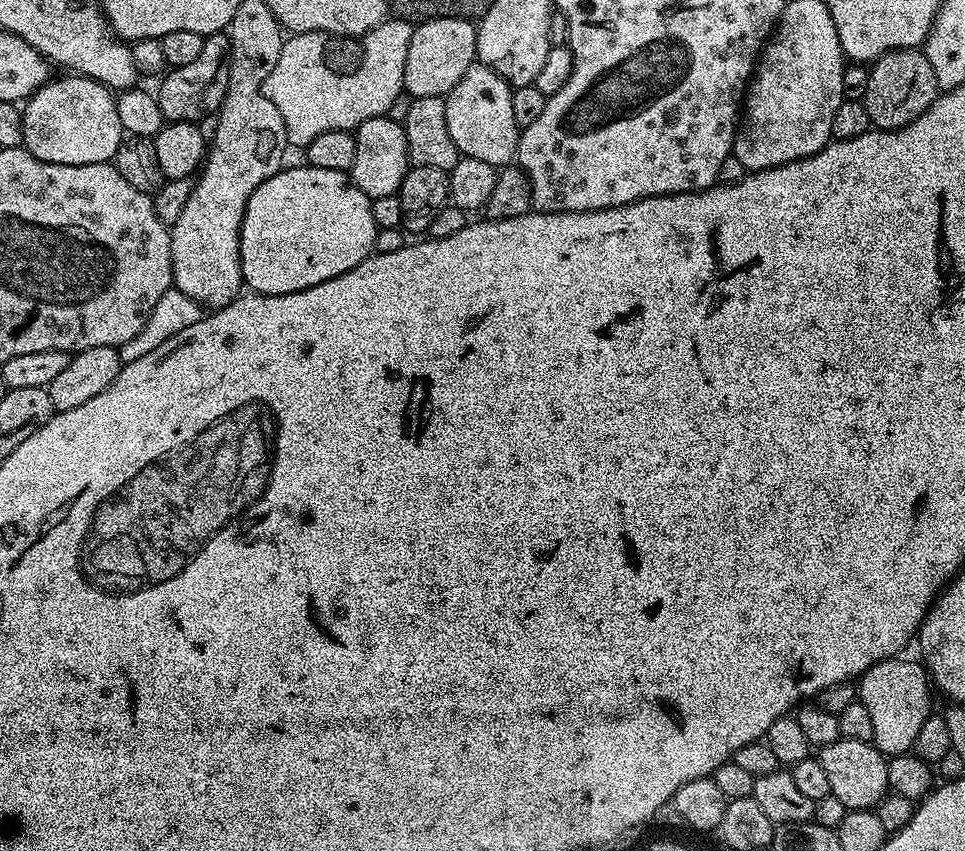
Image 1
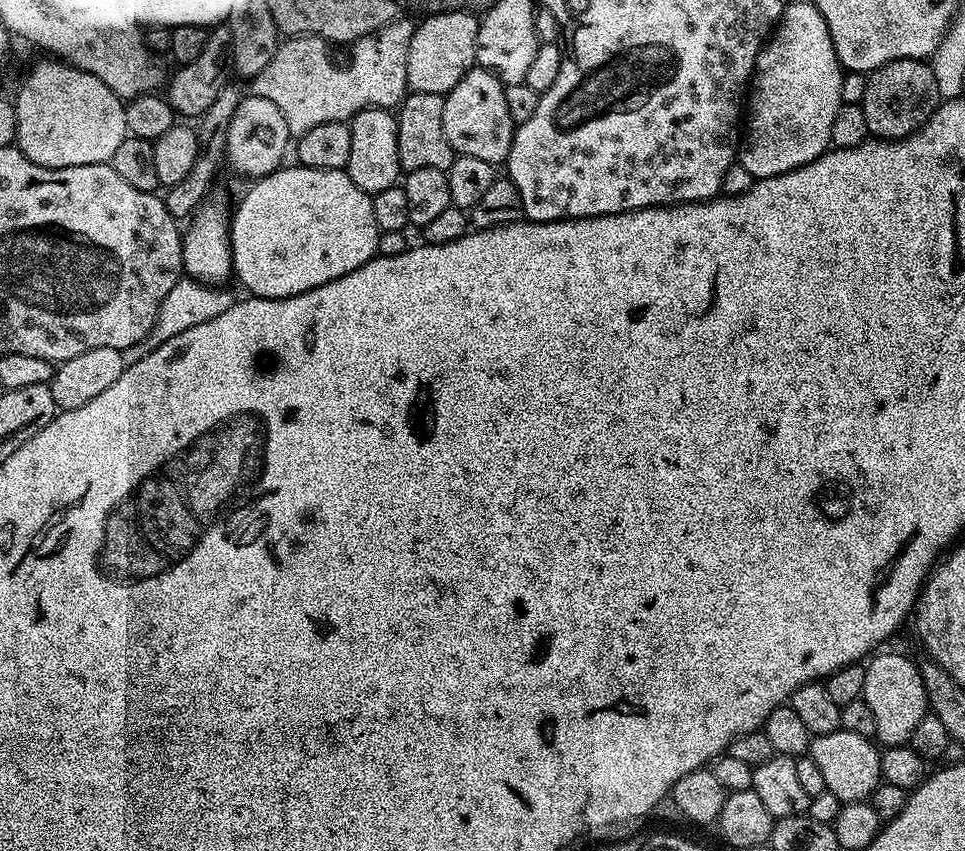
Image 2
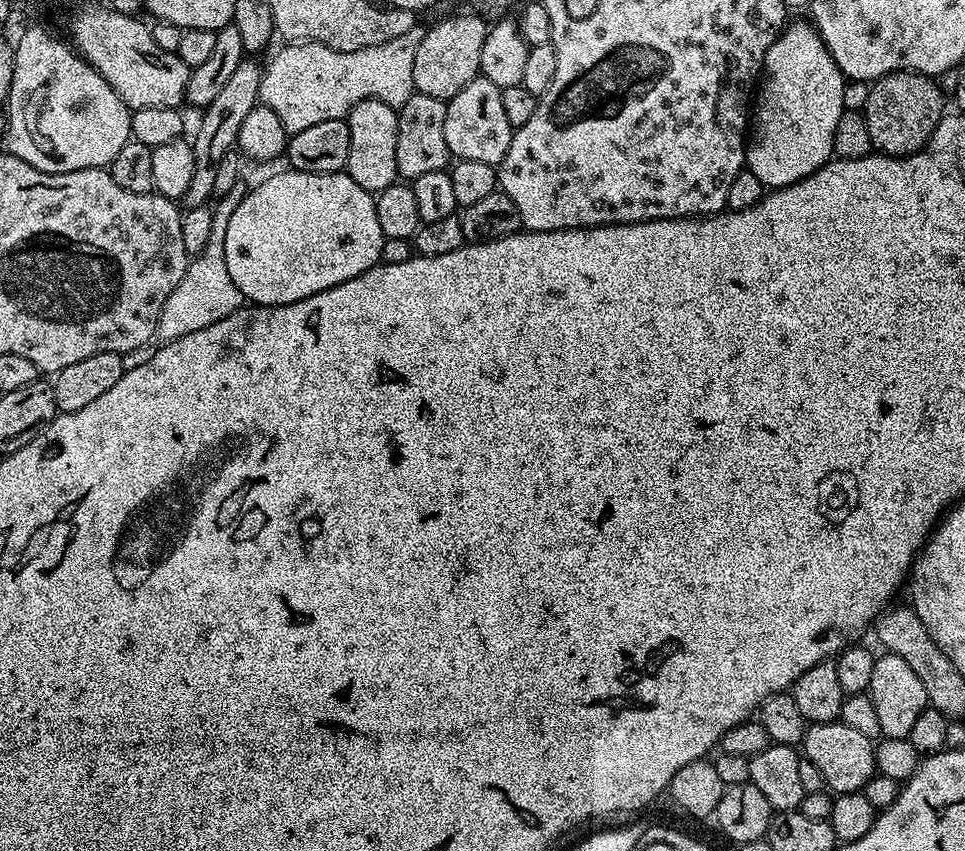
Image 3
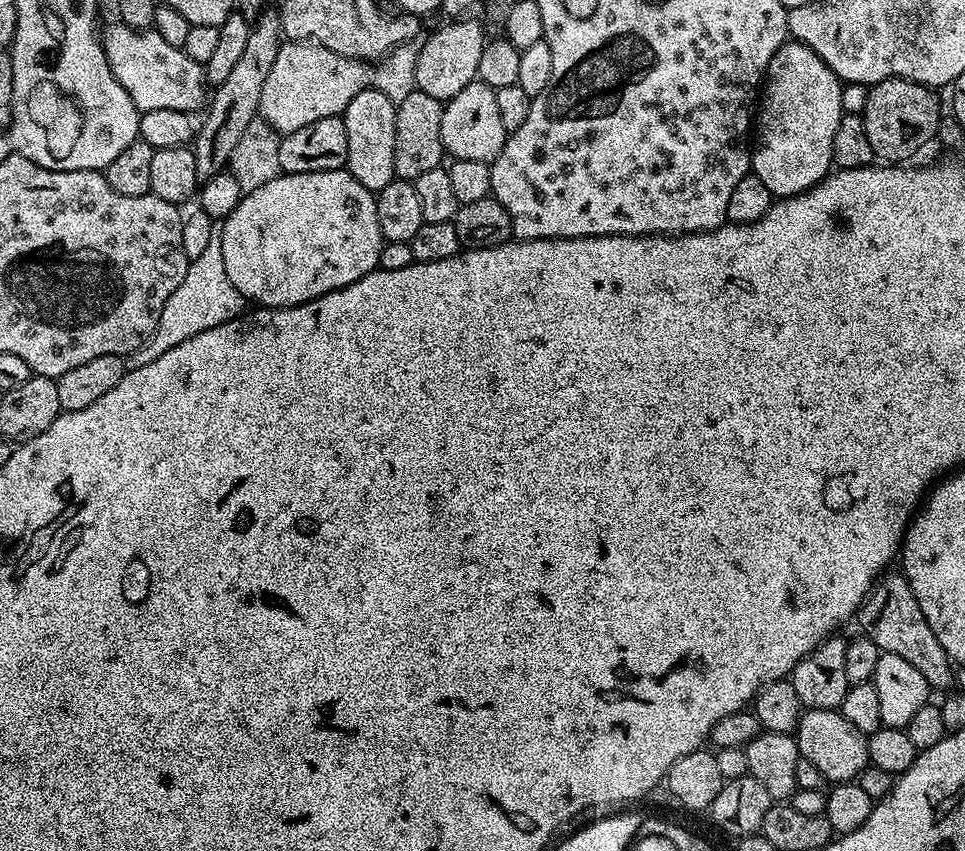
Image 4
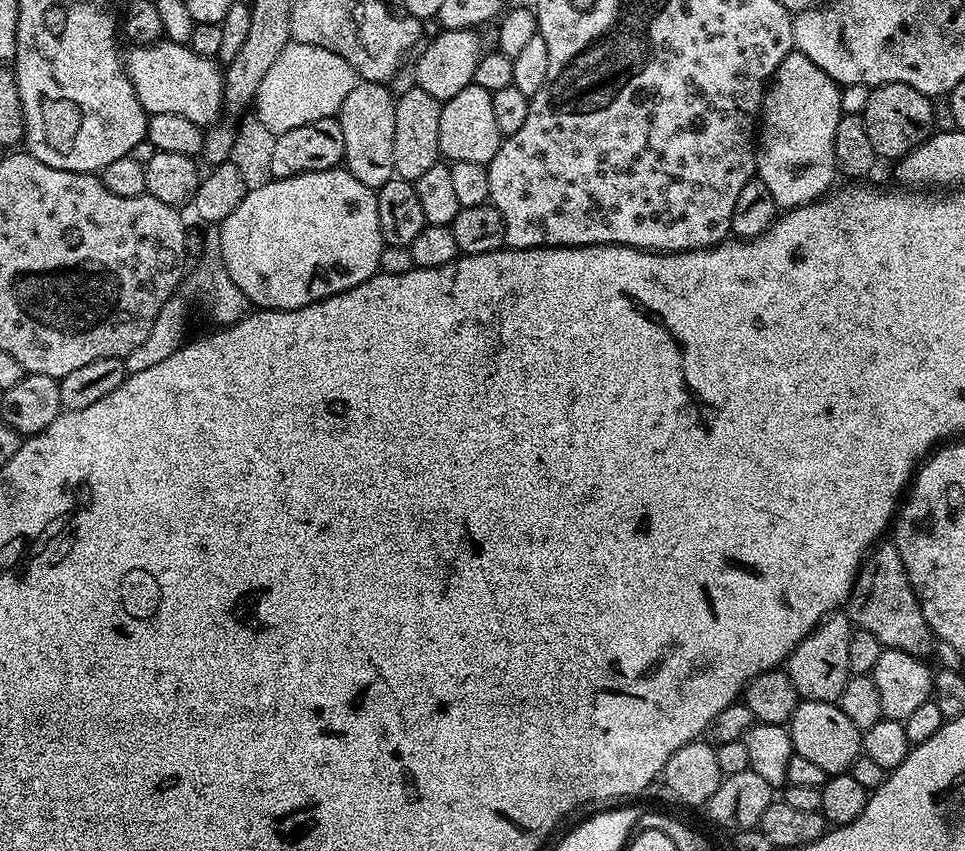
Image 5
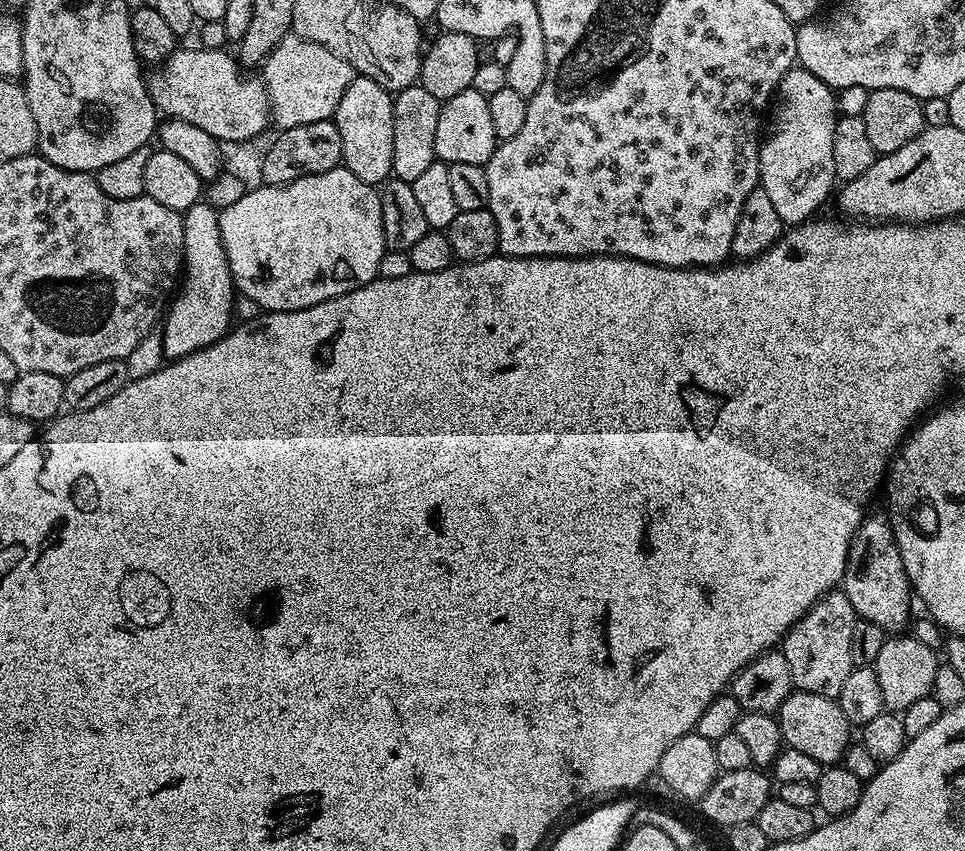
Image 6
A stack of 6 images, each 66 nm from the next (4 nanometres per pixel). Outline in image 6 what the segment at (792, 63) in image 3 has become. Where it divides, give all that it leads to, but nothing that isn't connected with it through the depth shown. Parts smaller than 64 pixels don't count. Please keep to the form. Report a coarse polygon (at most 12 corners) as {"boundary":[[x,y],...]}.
{"boundary":[[793,66],[760,145],[786,226],[837,187],[836,92]]}

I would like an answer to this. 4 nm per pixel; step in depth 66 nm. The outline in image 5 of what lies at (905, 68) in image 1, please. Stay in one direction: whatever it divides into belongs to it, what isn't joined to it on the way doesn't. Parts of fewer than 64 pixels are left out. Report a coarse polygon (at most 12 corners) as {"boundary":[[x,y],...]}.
{"boundary":[[878,84],[862,115],[881,161],[933,135],[933,97]]}

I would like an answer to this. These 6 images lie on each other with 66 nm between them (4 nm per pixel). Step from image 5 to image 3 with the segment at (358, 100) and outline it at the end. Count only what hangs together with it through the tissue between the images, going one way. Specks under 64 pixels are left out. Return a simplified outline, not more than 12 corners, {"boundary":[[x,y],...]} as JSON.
{"boundary":[[397,109],[347,114],[348,176],[373,194],[397,183]]}

